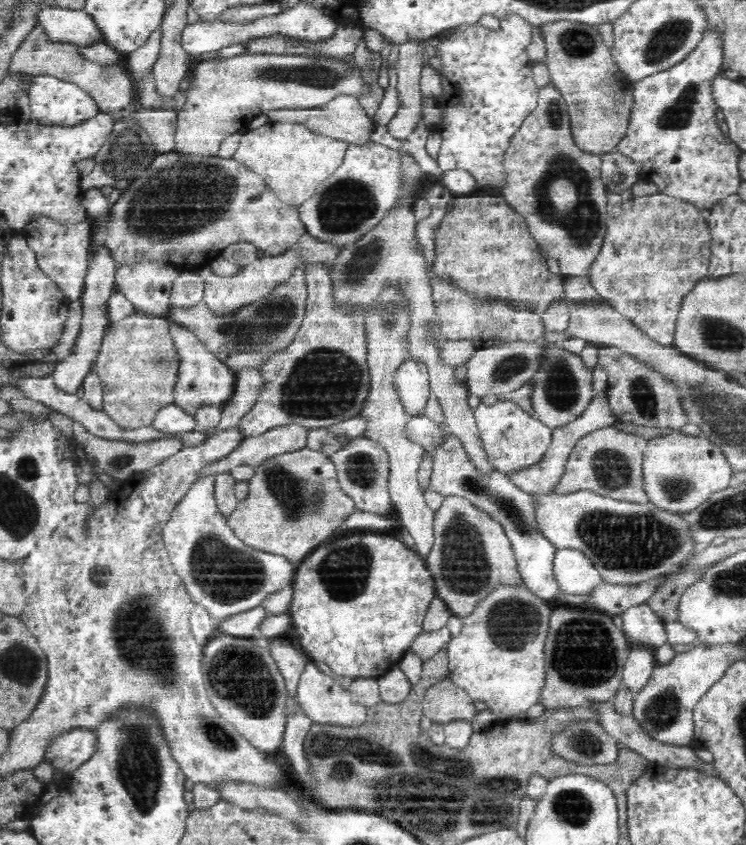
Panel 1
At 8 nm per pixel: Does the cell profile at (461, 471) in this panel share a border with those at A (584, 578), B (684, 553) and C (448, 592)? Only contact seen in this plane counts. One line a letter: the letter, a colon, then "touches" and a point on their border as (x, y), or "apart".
A: touches (554, 573)
B: touches (539, 529)
C: touches (499, 524)

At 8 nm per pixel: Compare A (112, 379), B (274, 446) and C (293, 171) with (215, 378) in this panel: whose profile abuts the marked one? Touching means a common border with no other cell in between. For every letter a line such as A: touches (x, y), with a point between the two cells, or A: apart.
A: touches (179, 360)
B: apart
C: apart

